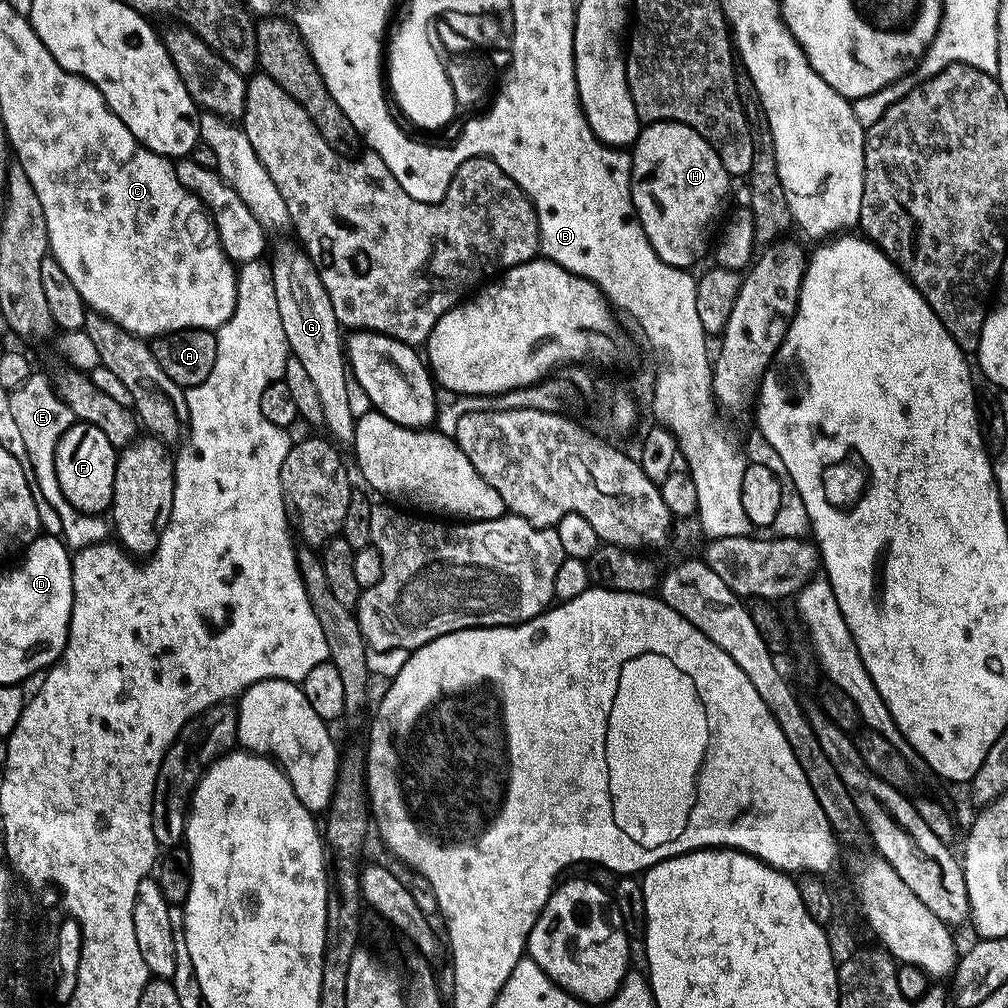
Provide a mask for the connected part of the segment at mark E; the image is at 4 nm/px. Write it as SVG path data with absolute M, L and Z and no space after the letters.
M34 374L18 390L10 393L10 411L14 414L19 433L22 434L29 464L30 483L36 504L48 515L56 519L54 534L68 545L69 549L79 550L86 546L103 544L109 539L110 524L103 515L90 512L79 512L70 502L66 502L66 494L62 494L62 486L58 486L58 474L54 470L54 458L58 450L58 442L66 430L74 422L70 406L56 393L53 381L40 374Z

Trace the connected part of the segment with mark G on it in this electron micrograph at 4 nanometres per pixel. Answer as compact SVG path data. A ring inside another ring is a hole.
M295 243L284 244L276 252L276 257L270 260L272 266L272 296L278 298L278 318L280 319L280 331L283 343L287 344L288 351L306 369L306 375L310 377L310 383L318 394L318 402L322 405L324 415L323 427L328 428L327 435L337 445L351 445L356 433L356 417L350 412L349 393L346 391L347 380L350 377L346 365L346 344L342 339L342 329L336 321L334 306L330 306L330 294L326 286L322 286L322 278L318 270L312 265L312 259L303 247Z

